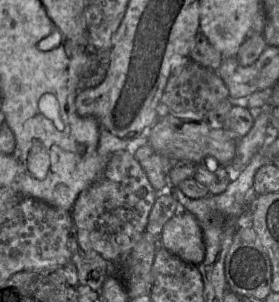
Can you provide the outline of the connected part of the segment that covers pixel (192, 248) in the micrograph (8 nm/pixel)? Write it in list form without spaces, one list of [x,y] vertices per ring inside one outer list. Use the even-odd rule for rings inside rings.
[[[184,210],[165,223],[159,246],[192,265],[199,265],[205,257],[203,231],[196,217]]]

